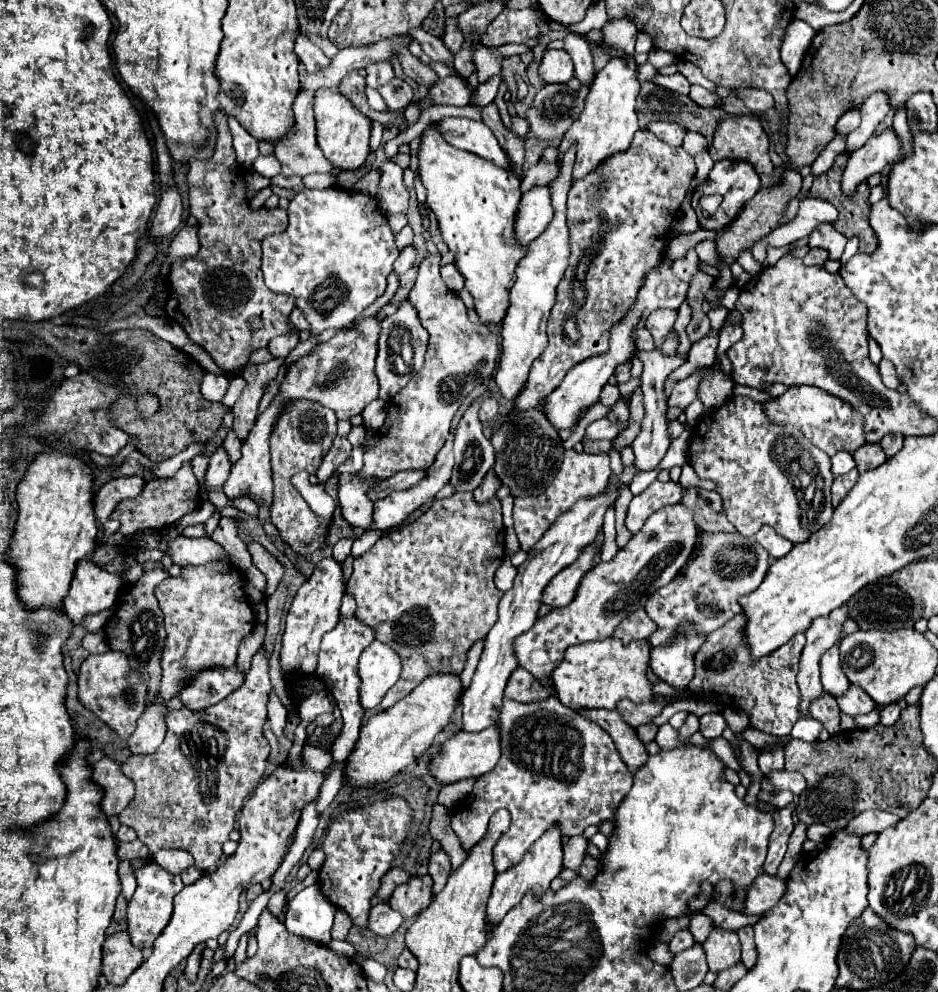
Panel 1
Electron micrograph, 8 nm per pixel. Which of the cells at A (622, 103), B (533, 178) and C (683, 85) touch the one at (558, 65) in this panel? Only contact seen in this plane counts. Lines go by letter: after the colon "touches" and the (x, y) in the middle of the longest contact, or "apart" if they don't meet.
A: apart
B: apart
C: apart

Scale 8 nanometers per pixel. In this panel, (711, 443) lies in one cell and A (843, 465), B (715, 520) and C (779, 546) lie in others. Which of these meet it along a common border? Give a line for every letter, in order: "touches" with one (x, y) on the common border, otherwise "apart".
A: touches (831, 467)
B: touches (724, 511)
C: touches (776, 533)

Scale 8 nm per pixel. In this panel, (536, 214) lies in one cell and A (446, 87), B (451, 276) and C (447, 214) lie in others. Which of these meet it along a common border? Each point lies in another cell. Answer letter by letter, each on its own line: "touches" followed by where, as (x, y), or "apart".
A: apart
B: apart
C: touches (514, 224)

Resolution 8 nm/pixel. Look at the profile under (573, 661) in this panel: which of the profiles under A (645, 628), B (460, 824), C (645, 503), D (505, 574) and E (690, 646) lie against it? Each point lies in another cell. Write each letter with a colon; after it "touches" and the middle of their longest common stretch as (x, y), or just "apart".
A: touches (630, 642)
B: touches (564, 704)
C: apart
D: apart
E: touches (649, 656)

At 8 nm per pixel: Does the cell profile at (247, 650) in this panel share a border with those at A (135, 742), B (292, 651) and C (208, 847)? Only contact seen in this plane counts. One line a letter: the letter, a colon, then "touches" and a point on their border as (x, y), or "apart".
A: touches (242, 642)
B: apart
C: touches (252, 660)

